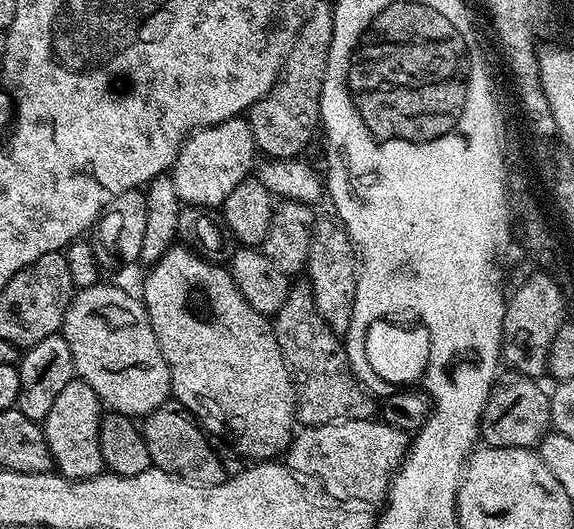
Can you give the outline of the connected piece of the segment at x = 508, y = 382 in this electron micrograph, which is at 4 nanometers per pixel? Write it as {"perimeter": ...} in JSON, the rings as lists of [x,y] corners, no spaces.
{"perimeter":[[[513,369],[499,374],[494,381],[494,387],[490,391],[490,397],[486,402],[486,411],[482,415],[480,439],[487,447],[528,447],[533,448],[542,440],[542,436],[551,430],[550,398],[545,391],[542,392],[541,382],[535,381],[531,376],[522,375]]]}

